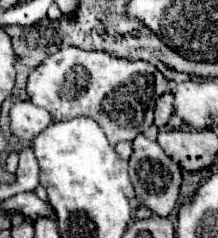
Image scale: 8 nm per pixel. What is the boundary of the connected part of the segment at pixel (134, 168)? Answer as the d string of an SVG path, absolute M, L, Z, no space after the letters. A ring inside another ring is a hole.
M139 134L133 140L133 154L129 158L129 178L135 188L137 200L149 208L157 216L167 216L175 208L175 200L179 196L181 186L181 168L159 148L155 140L147 140L143 134Z

